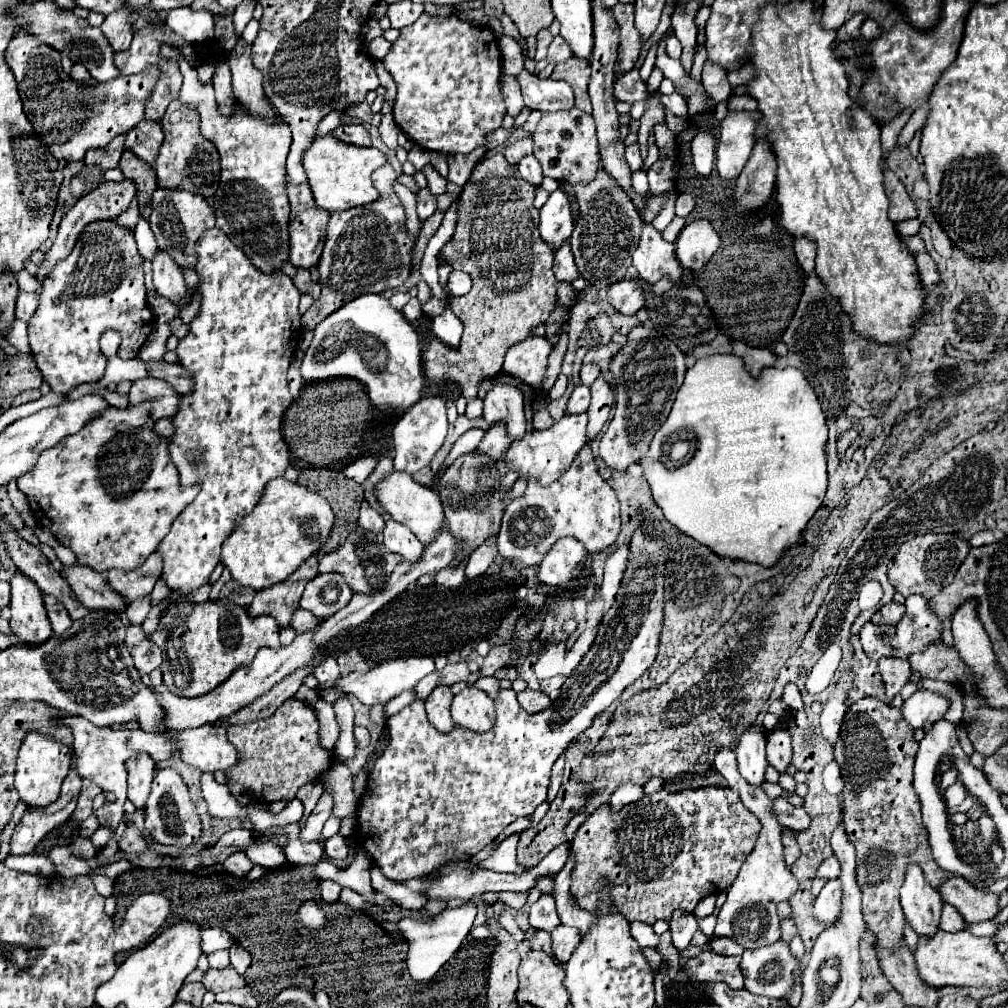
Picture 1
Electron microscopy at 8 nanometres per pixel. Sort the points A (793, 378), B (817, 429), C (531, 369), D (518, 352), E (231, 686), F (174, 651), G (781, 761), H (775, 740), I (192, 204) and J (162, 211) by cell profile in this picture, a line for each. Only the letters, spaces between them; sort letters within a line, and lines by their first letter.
A B
C D
E
F
G H
I J

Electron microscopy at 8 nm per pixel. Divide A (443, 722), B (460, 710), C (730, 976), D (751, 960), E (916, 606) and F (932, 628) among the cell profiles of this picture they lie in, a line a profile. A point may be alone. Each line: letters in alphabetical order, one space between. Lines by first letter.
A
B
C
D
E F

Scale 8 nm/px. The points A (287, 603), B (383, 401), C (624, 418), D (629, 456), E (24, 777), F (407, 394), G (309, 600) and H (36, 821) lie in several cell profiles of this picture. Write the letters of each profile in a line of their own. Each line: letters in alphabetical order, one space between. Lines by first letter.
A
B F
C D
E
G
H

